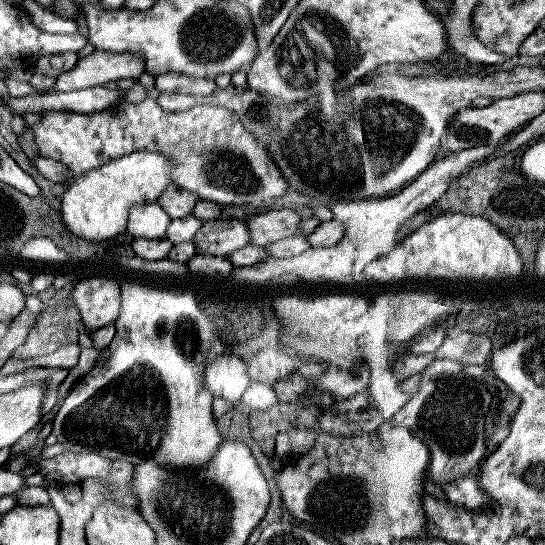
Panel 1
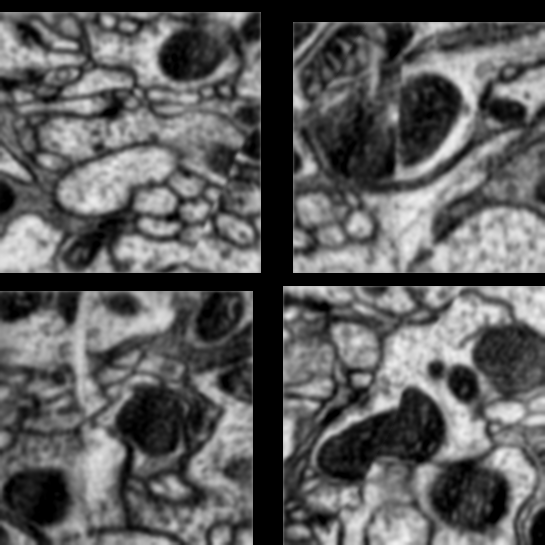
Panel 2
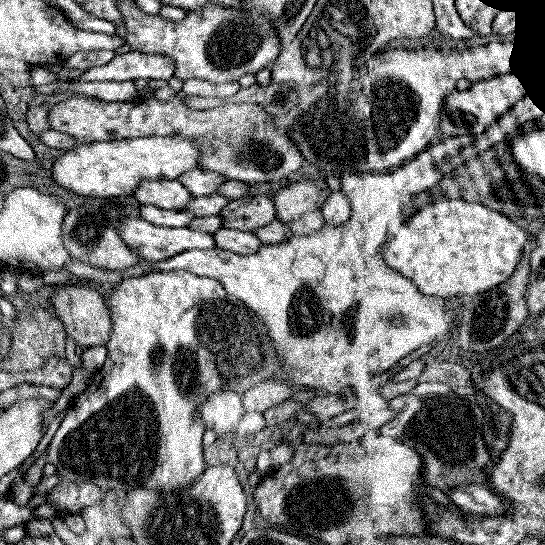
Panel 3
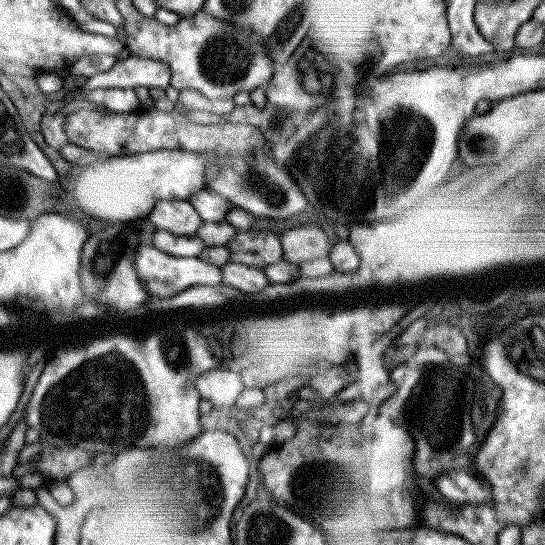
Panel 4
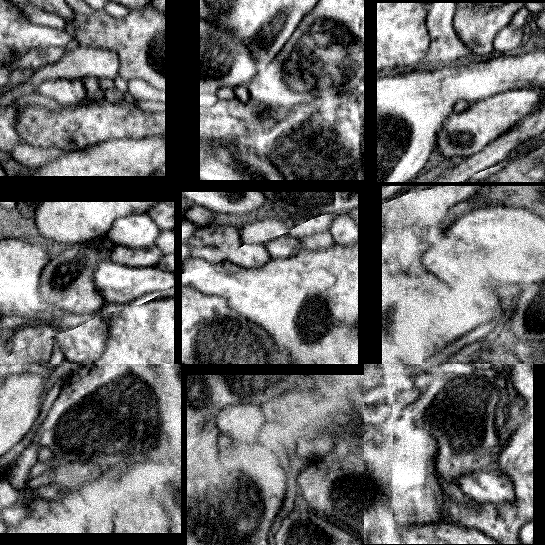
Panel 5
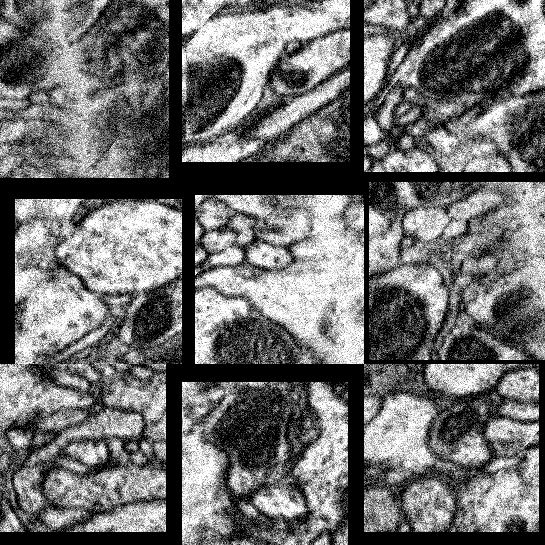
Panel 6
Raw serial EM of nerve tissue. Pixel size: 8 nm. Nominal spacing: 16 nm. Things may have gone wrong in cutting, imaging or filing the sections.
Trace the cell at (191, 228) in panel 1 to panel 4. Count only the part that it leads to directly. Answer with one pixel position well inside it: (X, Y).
(213, 234)

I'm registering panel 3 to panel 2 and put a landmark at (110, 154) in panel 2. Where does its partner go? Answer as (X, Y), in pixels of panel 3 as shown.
(123, 140)

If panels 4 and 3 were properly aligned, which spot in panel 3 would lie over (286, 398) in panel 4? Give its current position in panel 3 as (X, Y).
(284, 422)

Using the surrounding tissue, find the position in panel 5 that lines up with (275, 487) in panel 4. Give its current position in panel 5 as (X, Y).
(314, 499)

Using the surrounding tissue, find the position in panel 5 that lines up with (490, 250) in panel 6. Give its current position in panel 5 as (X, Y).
(325, 432)

